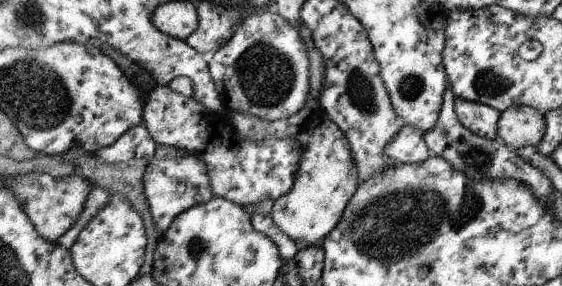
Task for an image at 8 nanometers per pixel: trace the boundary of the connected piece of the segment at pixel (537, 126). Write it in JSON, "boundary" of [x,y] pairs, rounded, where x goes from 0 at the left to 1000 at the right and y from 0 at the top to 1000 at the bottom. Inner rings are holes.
{"boundary":[[[909,374],[891,392],[884,469],[907,528],[936,510],[957,514],[972,469],[970,406],[954,374]]]}

